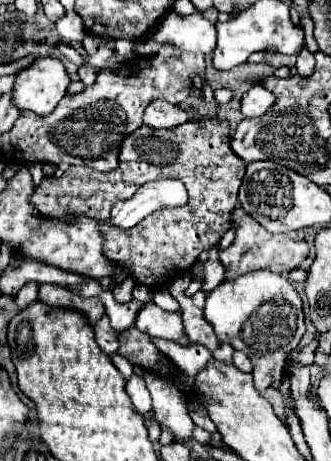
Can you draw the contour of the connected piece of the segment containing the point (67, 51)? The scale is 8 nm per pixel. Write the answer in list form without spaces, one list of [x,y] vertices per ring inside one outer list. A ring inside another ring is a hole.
[[[60,45],[59,50],[66,58],[68,58],[74,64],[79,66],[83,66],[85,64],[83,55],[73,47],[67,45]]]

